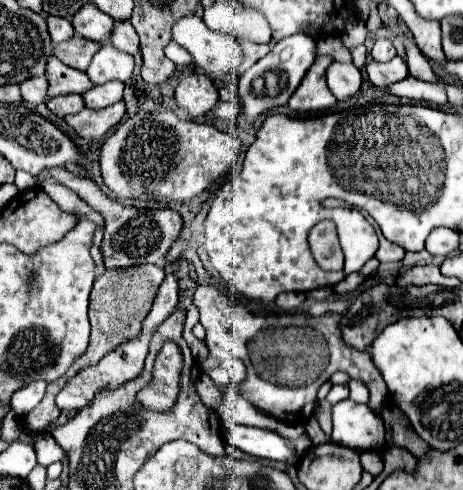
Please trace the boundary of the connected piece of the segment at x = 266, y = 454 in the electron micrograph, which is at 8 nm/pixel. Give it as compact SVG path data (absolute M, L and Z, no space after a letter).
M230 422L222 423L223 436L227 444L257 456L257 458L269 458L277 462L287 462L289 458L299 458L299 454L289 446L285 438L271 430L251 428Z

